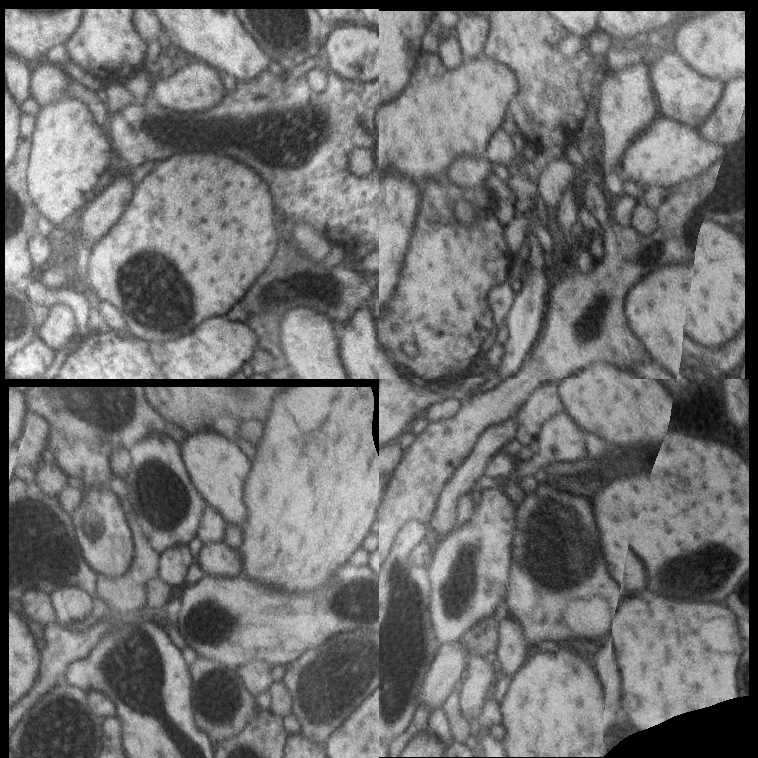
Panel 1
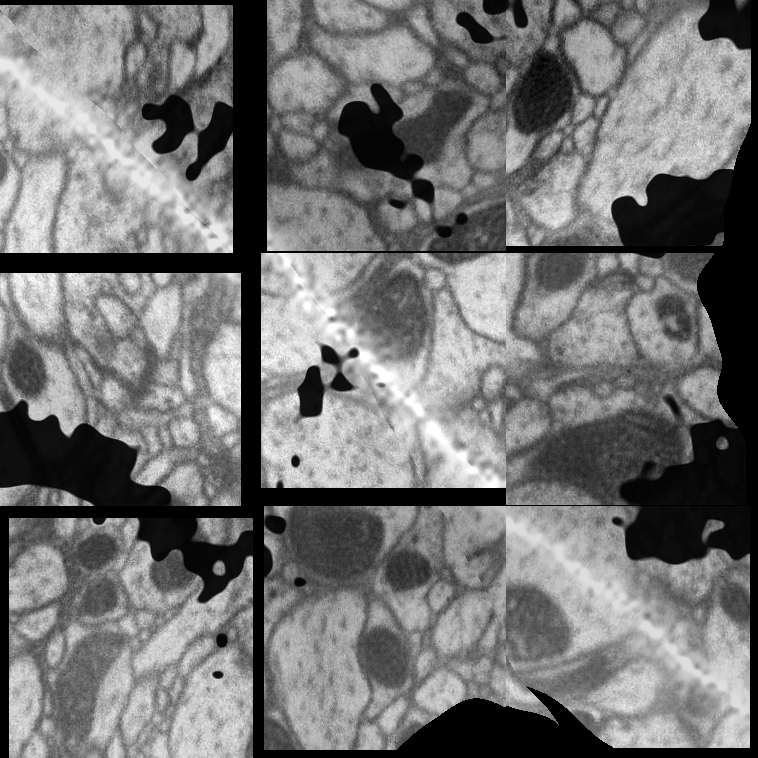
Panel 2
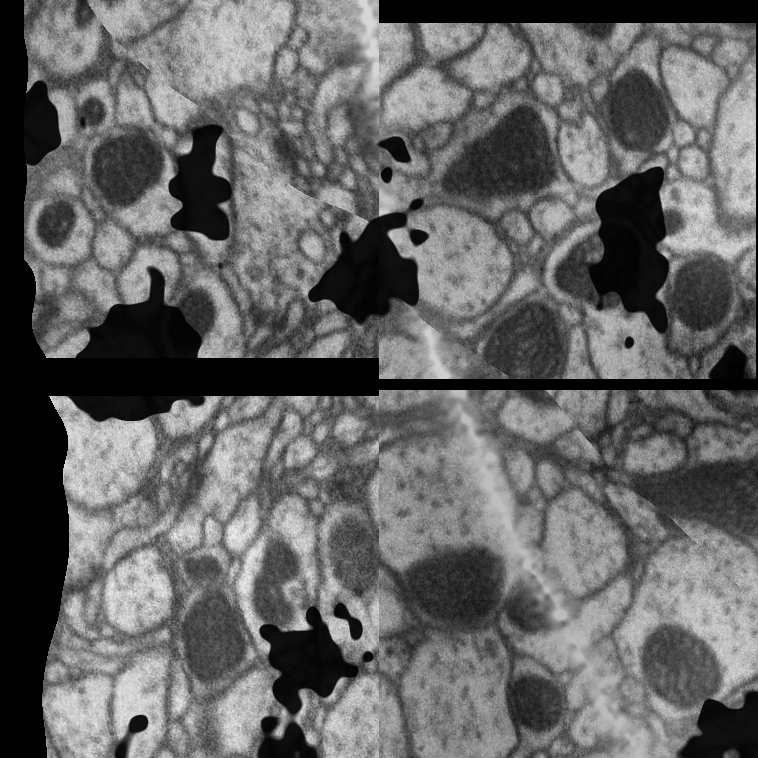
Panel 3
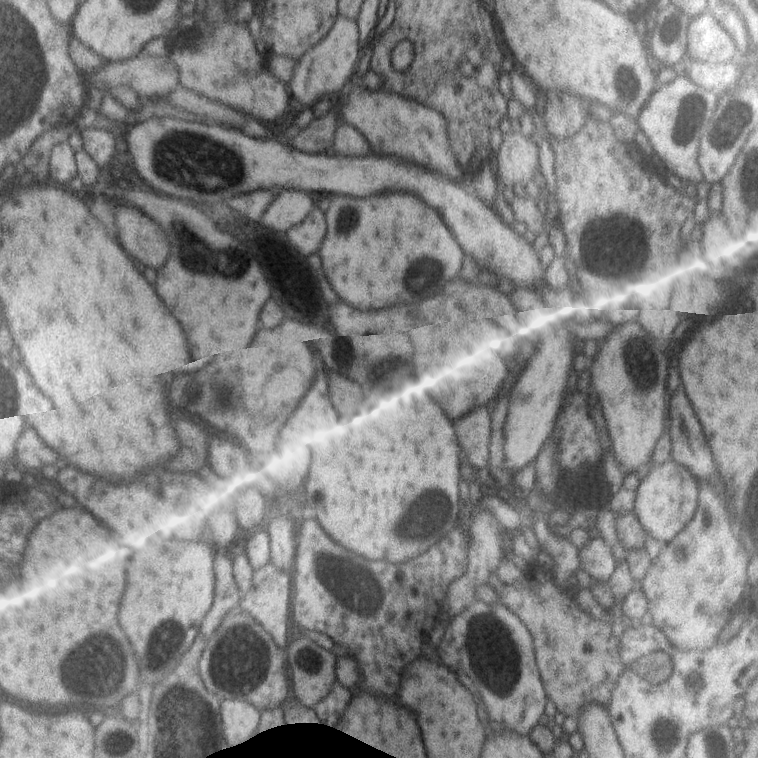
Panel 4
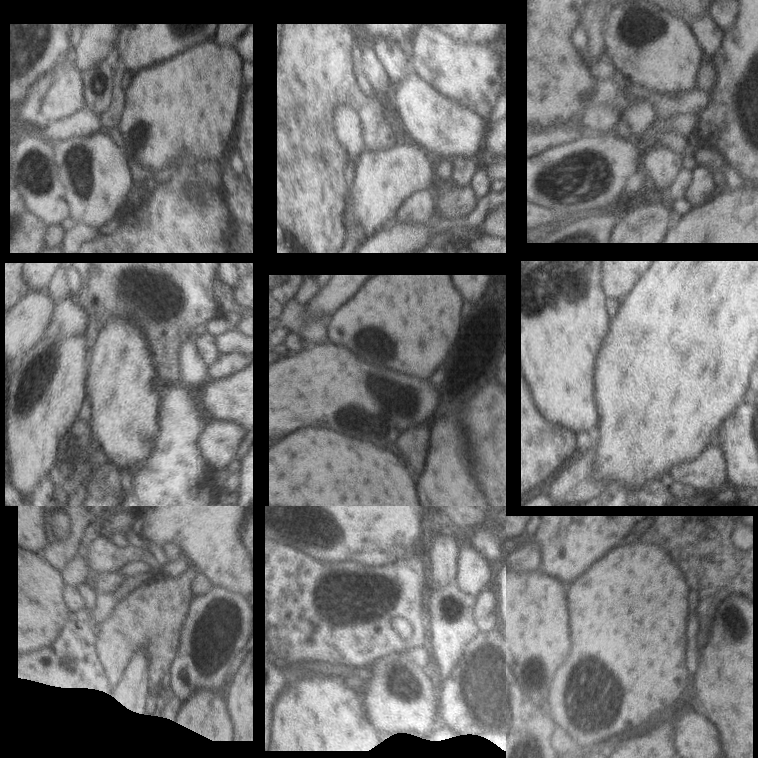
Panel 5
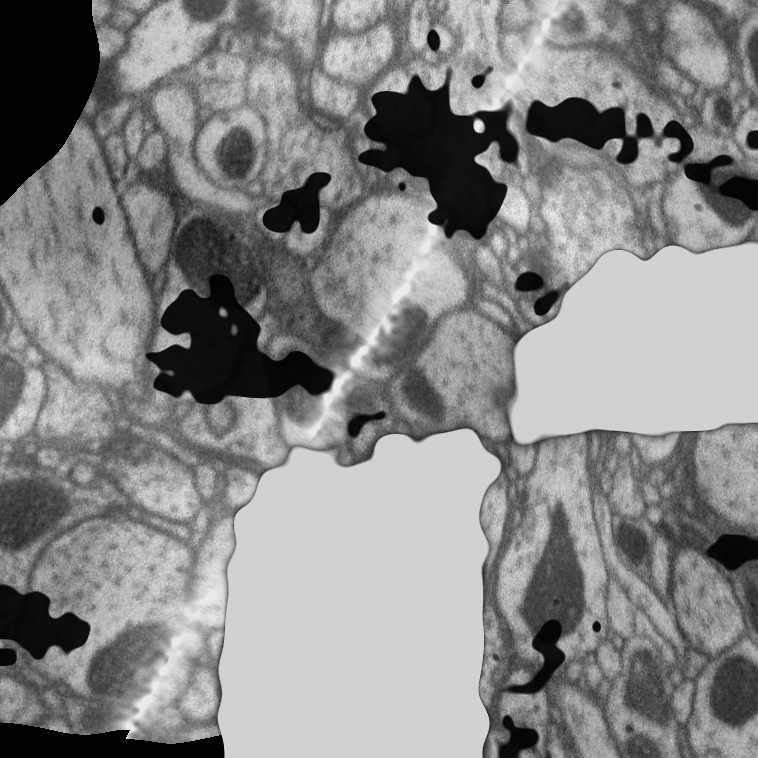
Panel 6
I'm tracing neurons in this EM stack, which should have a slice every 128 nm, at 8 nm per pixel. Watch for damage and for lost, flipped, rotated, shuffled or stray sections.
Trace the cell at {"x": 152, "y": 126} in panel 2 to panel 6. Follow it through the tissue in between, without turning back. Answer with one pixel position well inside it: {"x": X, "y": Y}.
{"x": 510, "y": 205}

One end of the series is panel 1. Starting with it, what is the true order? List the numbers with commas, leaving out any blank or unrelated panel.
1, 3, 2, 6, 5, 4

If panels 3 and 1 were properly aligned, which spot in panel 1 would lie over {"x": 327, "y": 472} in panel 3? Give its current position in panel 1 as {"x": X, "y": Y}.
{"x": 539, "y": 477}

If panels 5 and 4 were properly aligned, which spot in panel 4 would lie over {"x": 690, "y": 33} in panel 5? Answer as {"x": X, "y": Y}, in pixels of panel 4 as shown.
{"x": 86, "y": 1}

